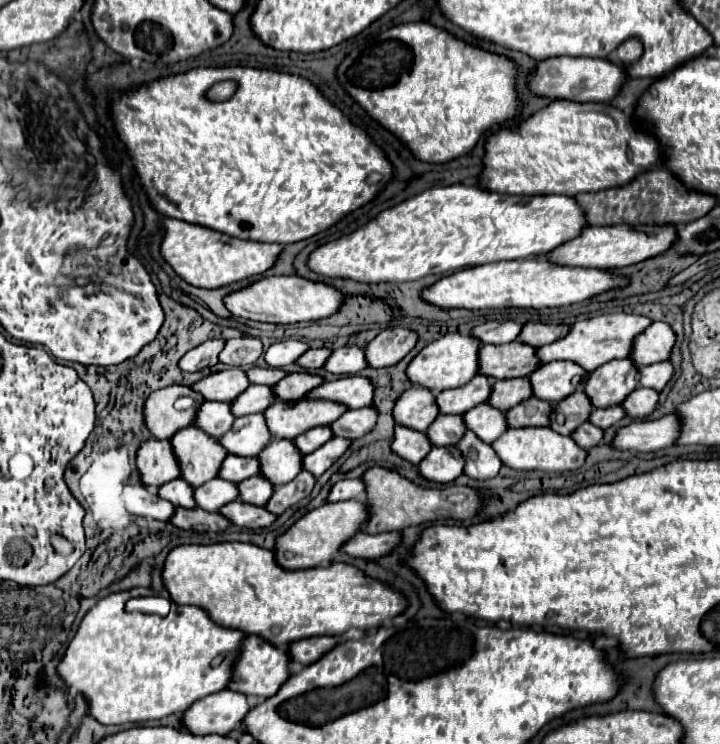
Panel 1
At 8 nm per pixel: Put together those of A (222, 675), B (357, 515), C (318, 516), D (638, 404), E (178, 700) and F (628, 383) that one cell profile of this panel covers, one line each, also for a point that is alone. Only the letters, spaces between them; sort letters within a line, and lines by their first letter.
A E
B C
D
F

